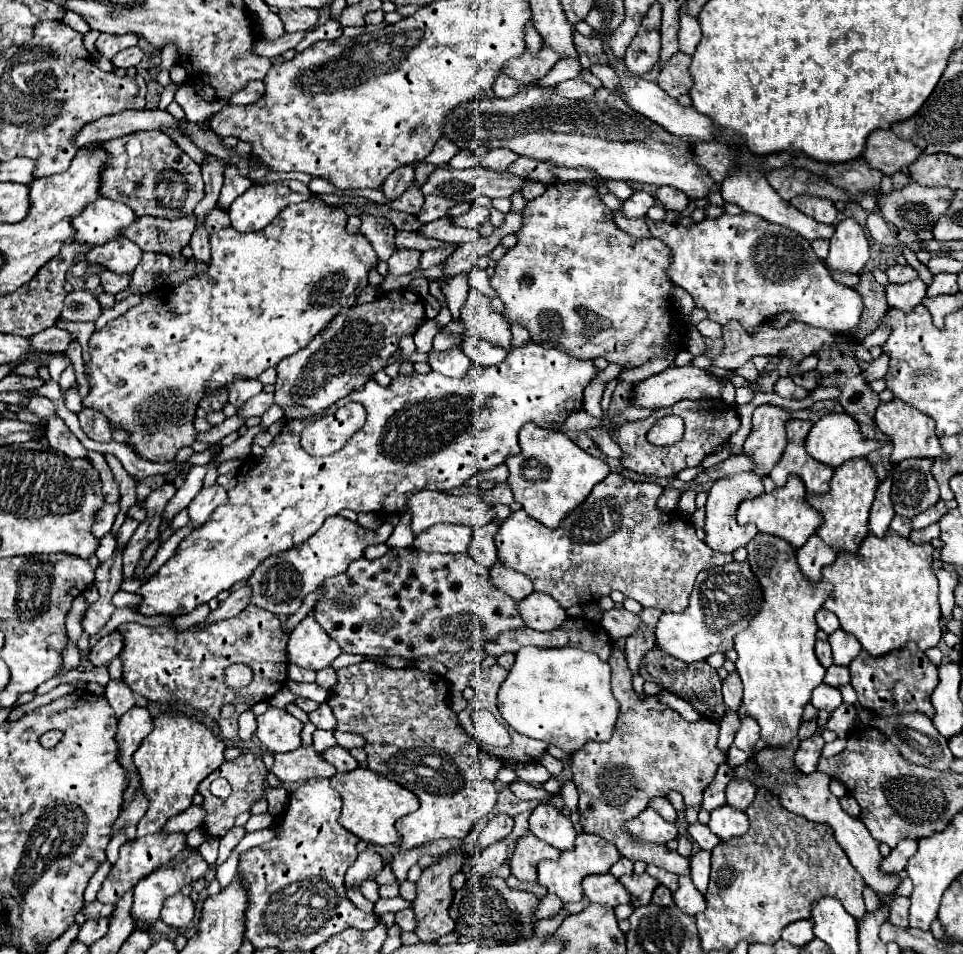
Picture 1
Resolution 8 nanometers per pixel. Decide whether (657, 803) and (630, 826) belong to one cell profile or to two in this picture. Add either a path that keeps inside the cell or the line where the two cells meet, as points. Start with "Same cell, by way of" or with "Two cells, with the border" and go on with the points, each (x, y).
Two cells, with the border (649, 807), (653, 808), (660, 816), (663, 816), (668, 822), (674, 823), (676, 825)

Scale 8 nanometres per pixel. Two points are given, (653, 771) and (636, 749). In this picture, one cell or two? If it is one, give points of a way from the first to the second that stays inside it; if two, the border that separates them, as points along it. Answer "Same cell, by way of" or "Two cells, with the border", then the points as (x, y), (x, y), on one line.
Same cell, by way of (642, 762)

